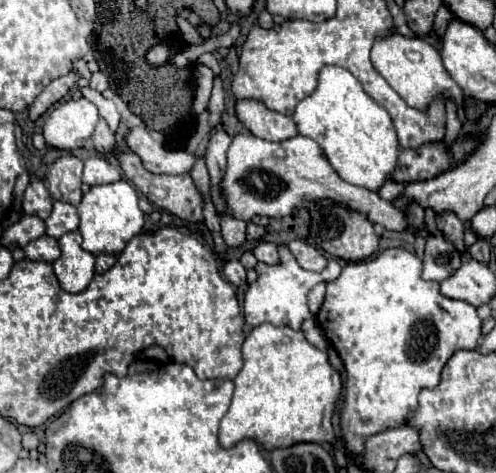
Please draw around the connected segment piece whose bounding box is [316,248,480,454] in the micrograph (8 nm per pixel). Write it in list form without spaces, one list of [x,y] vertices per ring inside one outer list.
[[[388,248],[384,250],[382,254],[374,256],[374,258],[368,258],[368,260],[362,260],[362,262],[350,262],[342,268],[342,274],[338,280],[334,282],[328,282],[328,290],[326,290],[326,298],[324,298],[324,304],[322,308],[318,310],[316,318],[318,318],[318,326],[322,328],[322,332],[326,334],[326,338],[332,342],[332,346],[338,350],[344,366],[346,366],[346,372],[348,372],[348,380],[346,380],[346,404],[342,408],[342,434],[346,438],[346,446],[348,450],[352,450],[354,454],[362,454],[364,452],[364,440],[372,434],[378,434],[378,432],[384,432],[388,428],[396,428],[400,426],[406,416],[416,408],[418,404],[418,392],[420,388],[428,386],[436,386],[440,382],[440,370],[442,366],[446,364],[446,360],[456,352],[456,350],[474,350],[478,346],[478,338],[480,338],[480,318],[476,314],[476,308],[468,302],[462,302],[462,300],[452,300],[452,298],[446,298],[440,294],[438,290],[438,282],[426,282],[422,280],[422,262],[410,254],[408,250],[404,248]]]

